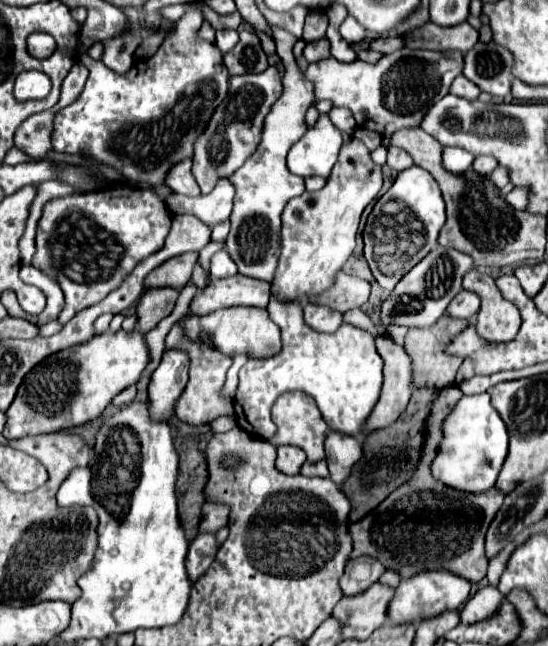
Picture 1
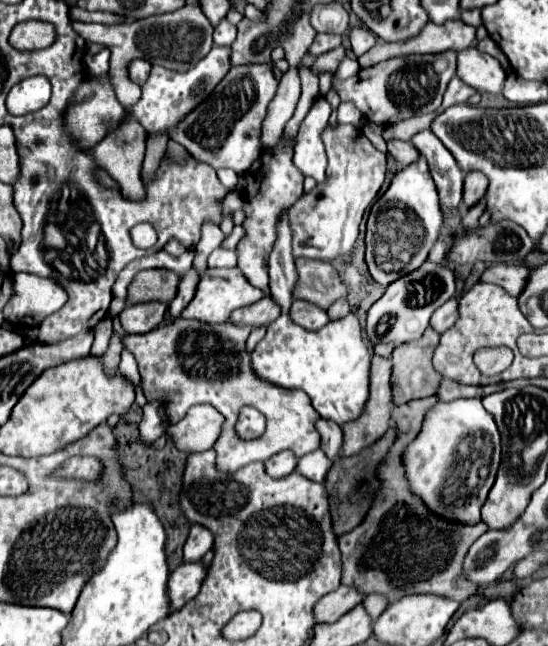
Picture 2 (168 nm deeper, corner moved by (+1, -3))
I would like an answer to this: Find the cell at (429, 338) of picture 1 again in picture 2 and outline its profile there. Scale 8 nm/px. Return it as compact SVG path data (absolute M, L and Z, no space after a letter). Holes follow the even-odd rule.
M428 331L412 341L412 343L404 343L400 347L396 347L392 351L392 403L394 405L402 405L402 403L408 403L412 399L424 399L424 397L430 397L436 393L436 387L442 379L442 375L432 367L432 353L438 345L438 339L440 335L436 331Z

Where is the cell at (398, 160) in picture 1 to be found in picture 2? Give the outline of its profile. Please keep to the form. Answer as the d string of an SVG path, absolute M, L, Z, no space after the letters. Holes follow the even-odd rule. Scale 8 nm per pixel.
M390 139L388 141L388 153L394 159L398 159L402 165L410 165L420 157L418 149L410 141L400 141L400 139Z

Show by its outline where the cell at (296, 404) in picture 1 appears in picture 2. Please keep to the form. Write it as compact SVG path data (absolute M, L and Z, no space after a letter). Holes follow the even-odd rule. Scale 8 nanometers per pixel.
M174 319L172 323L160 325L150 333L124 335L124 339L122 339L124 347L138 361L138 369L142 375L142 391L144 391L148 403L160 401L164 405L164 415L168 417L170 423L178 423L182 419L182 415L186 415L186 411L196 403L210 403L224 415L226 421L222 425L222 433L220 433L216 445L214 445L214 451L218 453L216 461L218 461L220 471L236 471L248 463L264 461L284 449L290 449L296 457L302 457L320 447L320 435L314 427L314 423L320 415L316 415L316 411L312 411L308 395L304 395L304 391L284 389L274 383L268 383L254 373L252 361L250 361L250 351L246 349L246 339L248 339L250 331L252 331L252 327L248 327L248 325L238 325L238 323L228 323L228 321L216 325L216 323L202 323L202 321L190 321L190 319ZM244 405L256 407L260 413L266 415L266 433L252 441L240 441L234 431L238 411Z

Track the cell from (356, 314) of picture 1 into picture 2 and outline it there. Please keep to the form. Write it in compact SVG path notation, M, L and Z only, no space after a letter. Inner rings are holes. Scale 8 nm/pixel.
M340 299L340 301L332 303L332 305L326 309L326 313L328 313L328 317L330 317L330 319L338 319L338 317L344 317L344 315L348 315L348 313L350 313L348 301L346 301L346 299Z

